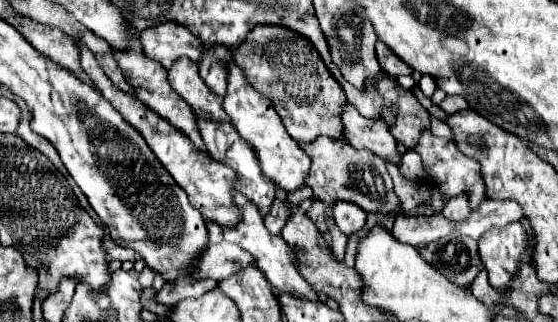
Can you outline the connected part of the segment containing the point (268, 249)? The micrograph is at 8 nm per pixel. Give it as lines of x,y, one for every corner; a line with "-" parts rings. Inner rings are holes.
233,191
233,203
237,203
239,211
241,211
241,223
237,227
221,227
223,231
223,239
225,241
231,241
231,243
237,243
241,249
249,251
253,257
255,257
255,263
257,267
263,271
263,275
267,277
267,281
273,285
273,287
281,287
285,293
291,293
295,297
303,297
303,299
317,299
317,293
315,289
299,275
297,267
295,267
295,257
293,253
289,251
289,247
285,245
285,241
281,237
275,237
275,235
269,235
267,227
263,225
263,217
257,209
257,205
253,201
249,201
243,193
239,191

